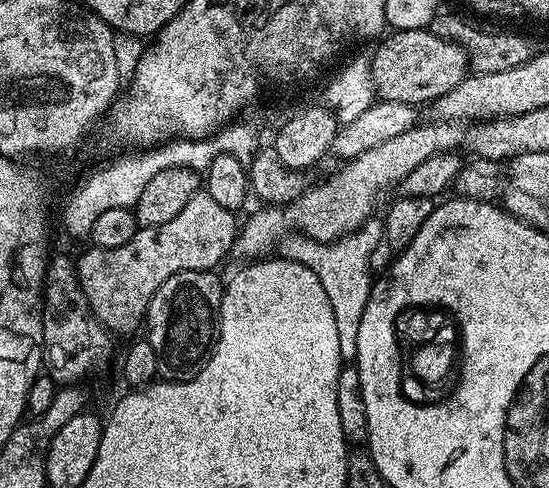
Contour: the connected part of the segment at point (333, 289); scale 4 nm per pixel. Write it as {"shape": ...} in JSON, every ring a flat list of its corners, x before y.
{"shape":[[373,219,365,223,362,229,357,229,354,233,347,233,346,236,339,237,339,239,331,243,327,241,315,241,314,239,310,239,309,237,305,237,303,235,289,235,285,237,278,246,279,256,283,257,285,261,297,261,298,263,302,263,306,267,310,267,310,271,314,271,314,275,318,275,318,283,322,283,322,288,325,289,326,295,330,295,330,307,334,307,334,324,338,327,338,347,340,348,341,354,348,359,355,358,356,355,356,348,358,347,358,327,362,323,362,311,366,311,366,299,370,299,370,291,372,290,372,282,374,280,374,272,372,273,372,256,375,255,376,248,378,248,379,245,382,245,383,241,383,220]]}

